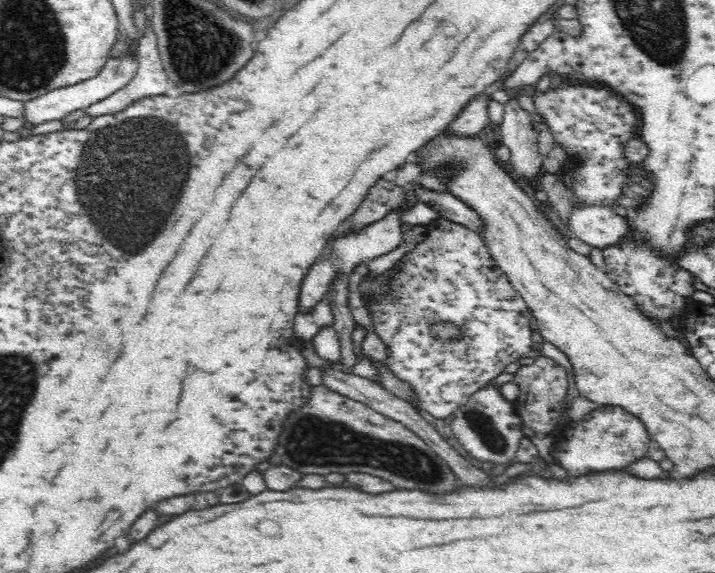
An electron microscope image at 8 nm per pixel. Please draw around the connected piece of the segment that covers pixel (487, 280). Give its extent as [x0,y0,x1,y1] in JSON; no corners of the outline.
[371,218,534,418]

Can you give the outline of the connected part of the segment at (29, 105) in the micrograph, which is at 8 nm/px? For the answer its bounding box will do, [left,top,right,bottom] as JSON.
[22,40,138,126]

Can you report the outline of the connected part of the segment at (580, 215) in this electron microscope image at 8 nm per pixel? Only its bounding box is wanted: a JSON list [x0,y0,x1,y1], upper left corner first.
[570,202,627,247]

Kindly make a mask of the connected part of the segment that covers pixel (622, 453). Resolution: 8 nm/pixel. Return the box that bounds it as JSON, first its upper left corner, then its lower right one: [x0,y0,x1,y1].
[555,406,649,476]

